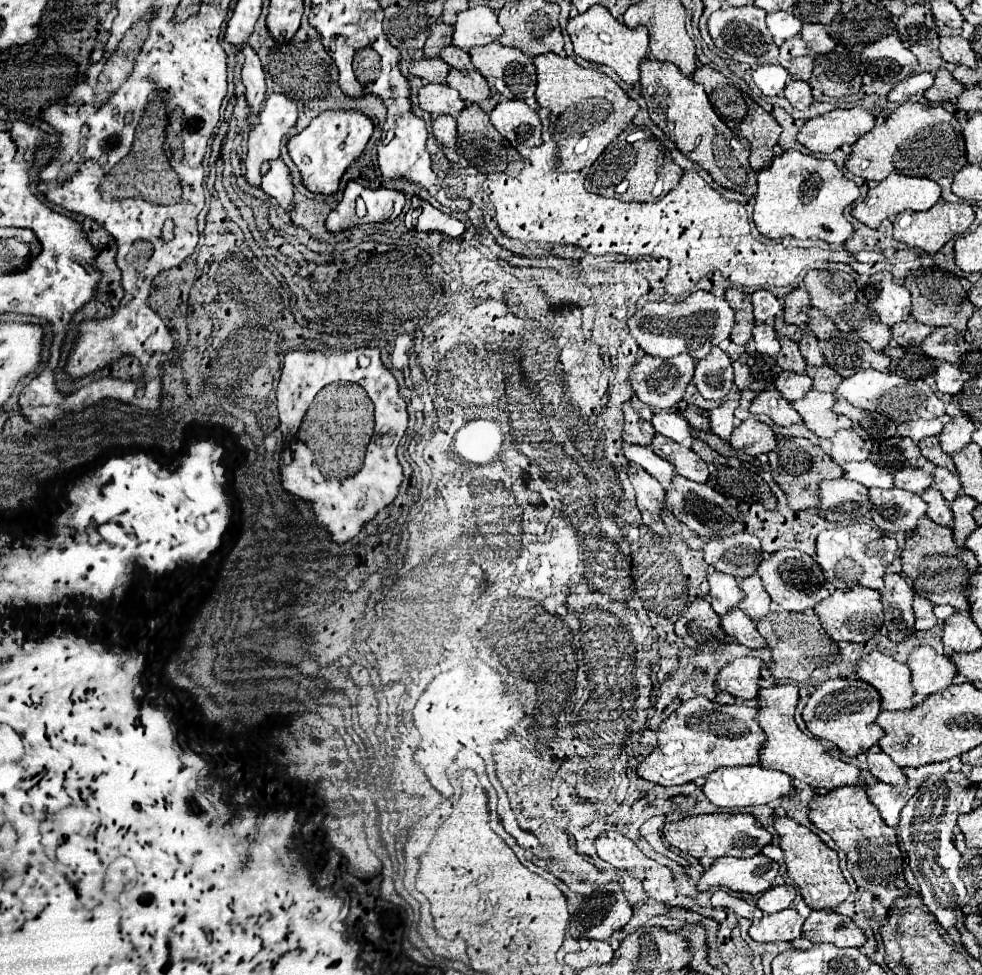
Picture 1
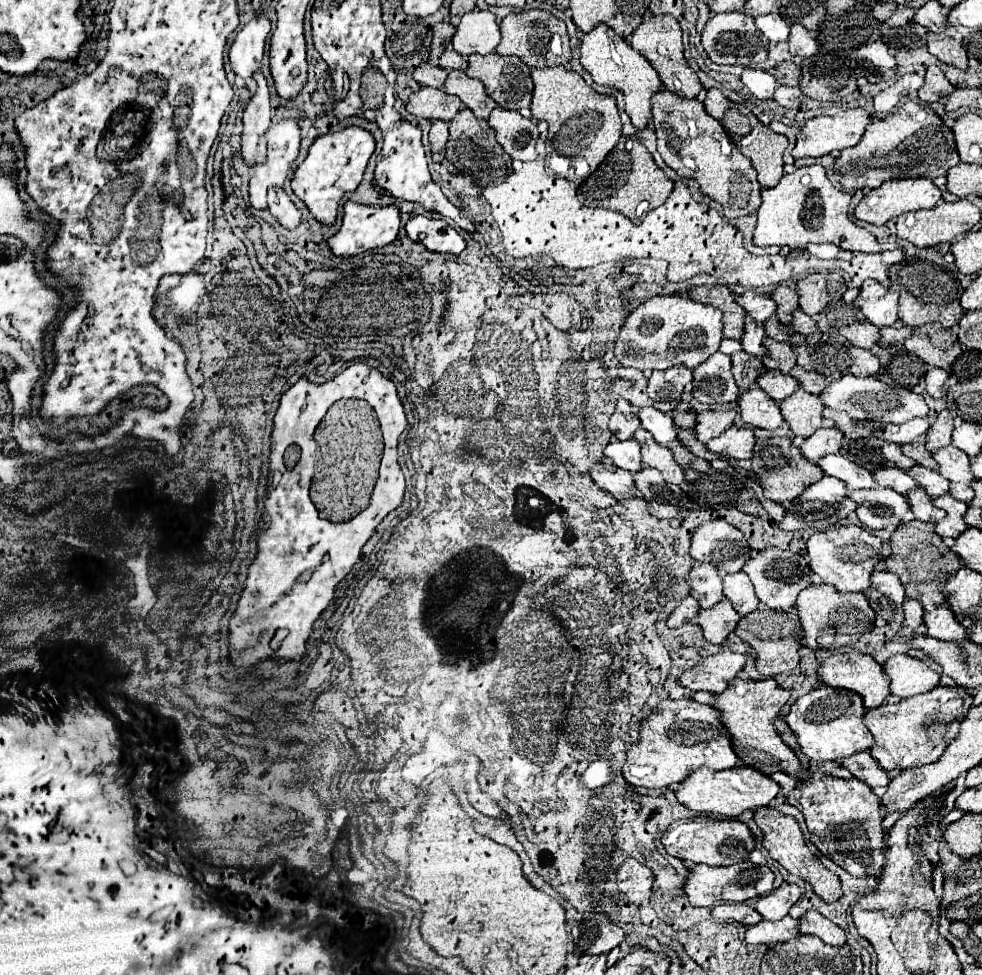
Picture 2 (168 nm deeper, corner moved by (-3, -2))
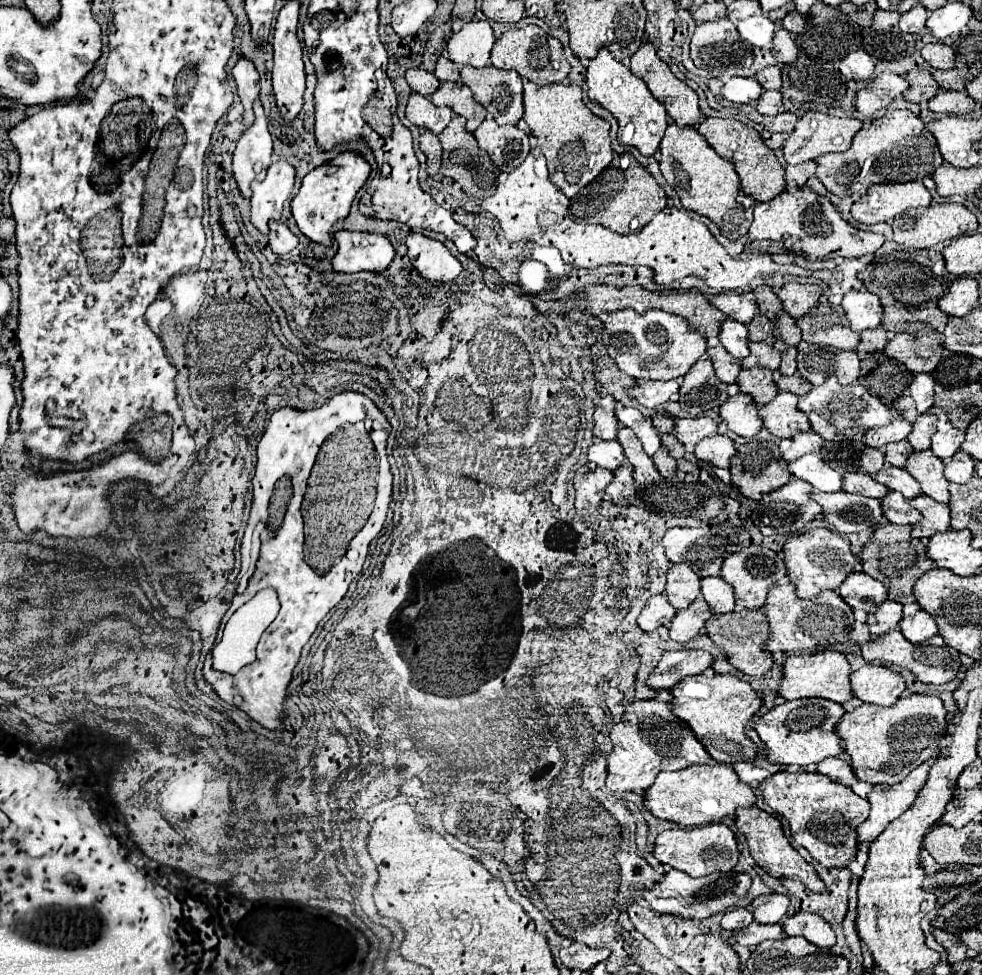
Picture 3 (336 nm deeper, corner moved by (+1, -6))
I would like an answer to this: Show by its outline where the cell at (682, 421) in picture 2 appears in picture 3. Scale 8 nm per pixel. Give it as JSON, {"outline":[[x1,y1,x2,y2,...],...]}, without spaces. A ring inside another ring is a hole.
{"outline":[[655,414,651,420,653,420,653,426,655,426,661,434,675,430,675,416,671,416,671,414]]}

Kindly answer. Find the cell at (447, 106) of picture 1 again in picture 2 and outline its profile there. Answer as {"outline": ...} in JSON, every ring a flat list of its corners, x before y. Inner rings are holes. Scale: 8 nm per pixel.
{"outline":[[419,88,419,92,411,94,407,100,407,110,413,116,427,120,445,120,449,122,459,110,461,100,453,96,445,96,439,88]]}

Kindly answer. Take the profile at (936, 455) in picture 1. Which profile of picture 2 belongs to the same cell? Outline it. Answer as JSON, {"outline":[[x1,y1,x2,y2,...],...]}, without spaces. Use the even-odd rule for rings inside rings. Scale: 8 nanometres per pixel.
{"outline":[[919,440,919,442,915,442,915,444,903,444,903,446,901,446,901,452,903,452,905,456,913,458,917,464,921,464,921,466,925,466,925,468,935,468,929,450,923,446,923,440]]}

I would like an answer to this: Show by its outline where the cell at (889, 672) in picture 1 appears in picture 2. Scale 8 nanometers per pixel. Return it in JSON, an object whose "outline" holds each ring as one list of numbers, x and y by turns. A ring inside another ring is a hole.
{"outline":[[847,650,821,660,817,678,825,686,859,694,865,708,881,706,889,696,889,678,881,676,881,664,857,650]]}

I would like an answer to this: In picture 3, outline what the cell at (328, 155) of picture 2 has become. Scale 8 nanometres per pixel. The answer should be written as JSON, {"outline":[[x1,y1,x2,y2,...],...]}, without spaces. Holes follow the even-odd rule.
{"outline":[[341,152,331,160,331,164,335,168,323,168,323,166,313,168,303,178,299,192,291,200,293,218,299,226,299,230,307,238,311,238,313,242,319,242,319,244,325,244,325,246,331,244,329,230,331,230,333,222,339,220,339,218,345,218,349,214,349,208,351,208,351,202,353,202,355,194,359,192,359,188,367,182,367,178,371,174,369,162,359,152]]}

